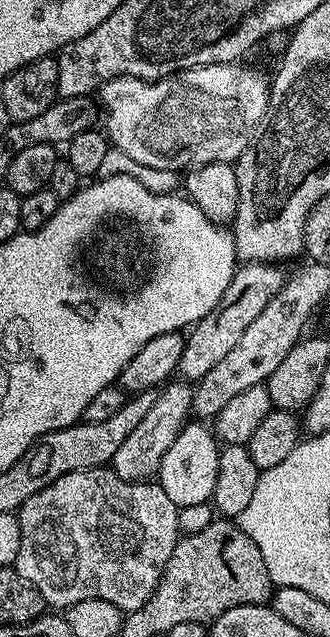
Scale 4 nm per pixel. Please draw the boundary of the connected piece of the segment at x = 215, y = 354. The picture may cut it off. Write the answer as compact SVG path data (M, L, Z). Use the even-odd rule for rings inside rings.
M262 261L243 263L236 268L223 296L223 304L190 326L183 342L183 354L177 370L180 378L197 383L202 377L209 375L209 371L213 371L213 367L217 367L217 363L221 363L221 359L225 359L225 355L233 351L233 347L237 347L249 323L253 323L253 319L257 319L257 315L265 311L265 306L277 295L277 291L281 291L285 274L279 269L282 268L278 264Z

